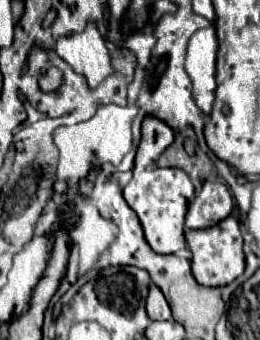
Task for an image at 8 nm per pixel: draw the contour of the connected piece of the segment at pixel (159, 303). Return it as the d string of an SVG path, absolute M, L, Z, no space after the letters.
M157 285L149 287L149 297L147 297L147 315L151 321L163 321L171 319L171 309L169 303L165 301L161 289Z

